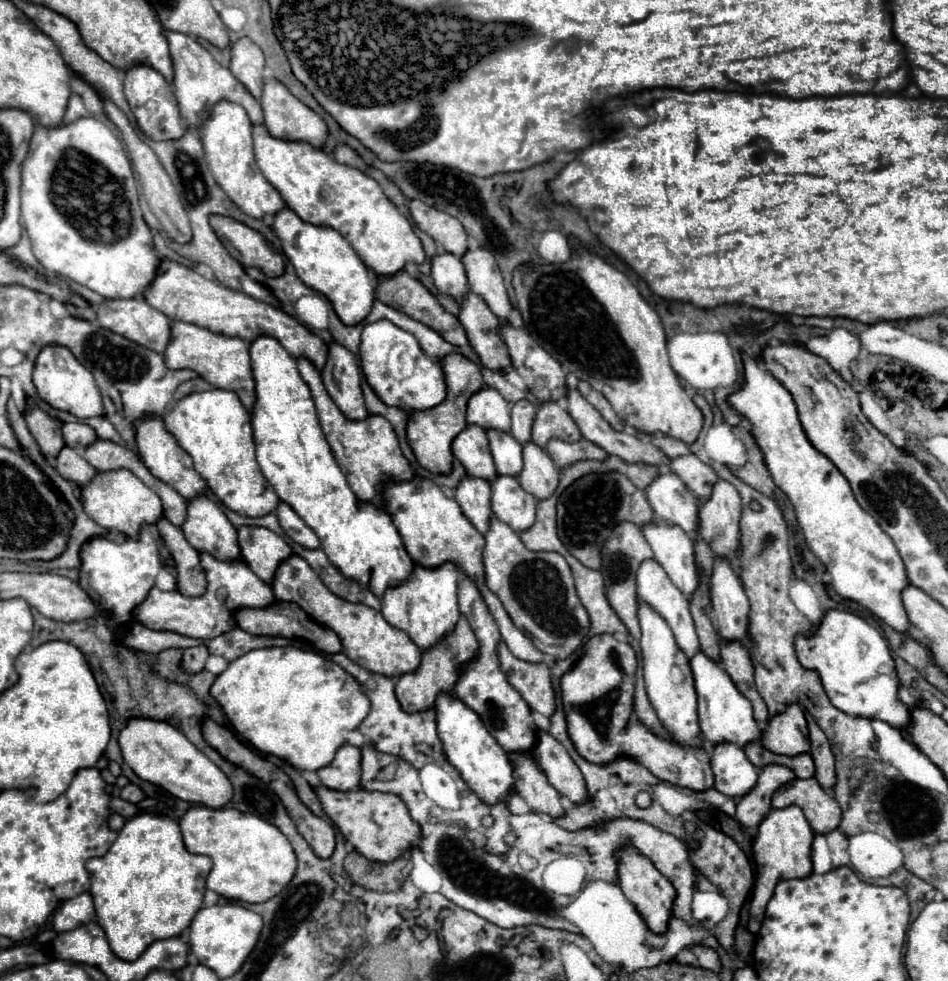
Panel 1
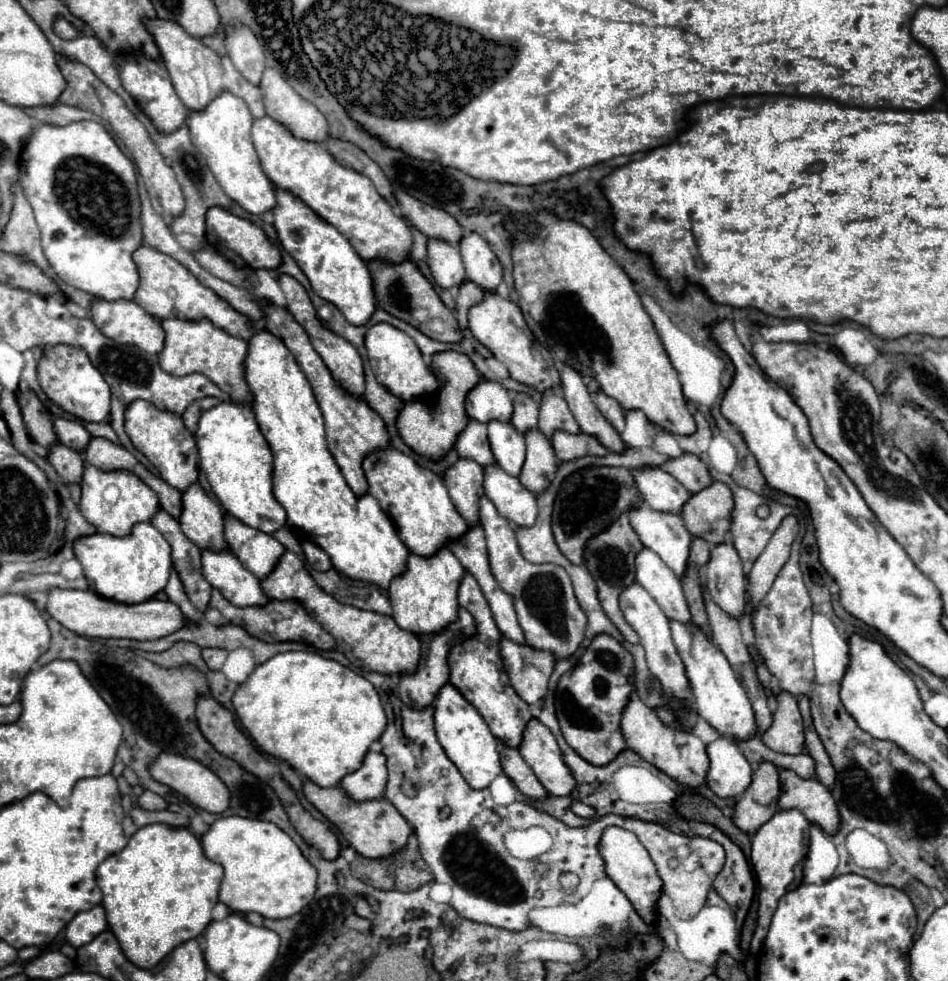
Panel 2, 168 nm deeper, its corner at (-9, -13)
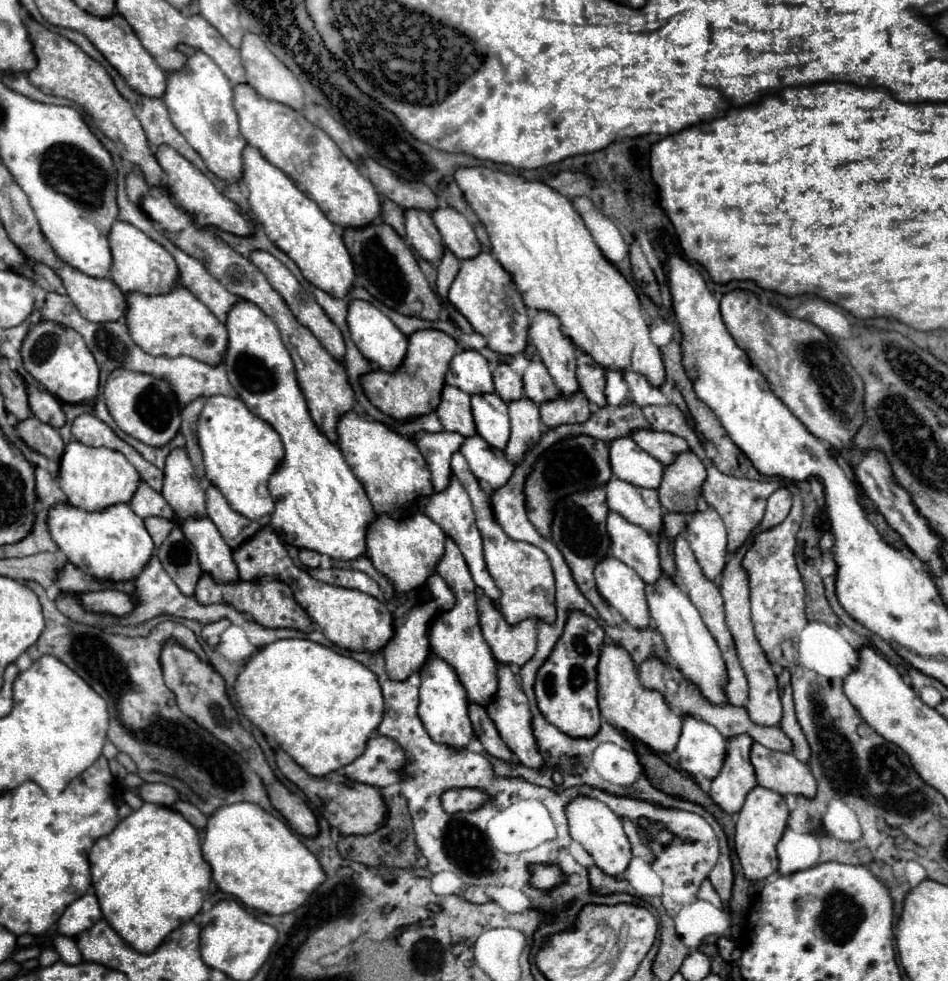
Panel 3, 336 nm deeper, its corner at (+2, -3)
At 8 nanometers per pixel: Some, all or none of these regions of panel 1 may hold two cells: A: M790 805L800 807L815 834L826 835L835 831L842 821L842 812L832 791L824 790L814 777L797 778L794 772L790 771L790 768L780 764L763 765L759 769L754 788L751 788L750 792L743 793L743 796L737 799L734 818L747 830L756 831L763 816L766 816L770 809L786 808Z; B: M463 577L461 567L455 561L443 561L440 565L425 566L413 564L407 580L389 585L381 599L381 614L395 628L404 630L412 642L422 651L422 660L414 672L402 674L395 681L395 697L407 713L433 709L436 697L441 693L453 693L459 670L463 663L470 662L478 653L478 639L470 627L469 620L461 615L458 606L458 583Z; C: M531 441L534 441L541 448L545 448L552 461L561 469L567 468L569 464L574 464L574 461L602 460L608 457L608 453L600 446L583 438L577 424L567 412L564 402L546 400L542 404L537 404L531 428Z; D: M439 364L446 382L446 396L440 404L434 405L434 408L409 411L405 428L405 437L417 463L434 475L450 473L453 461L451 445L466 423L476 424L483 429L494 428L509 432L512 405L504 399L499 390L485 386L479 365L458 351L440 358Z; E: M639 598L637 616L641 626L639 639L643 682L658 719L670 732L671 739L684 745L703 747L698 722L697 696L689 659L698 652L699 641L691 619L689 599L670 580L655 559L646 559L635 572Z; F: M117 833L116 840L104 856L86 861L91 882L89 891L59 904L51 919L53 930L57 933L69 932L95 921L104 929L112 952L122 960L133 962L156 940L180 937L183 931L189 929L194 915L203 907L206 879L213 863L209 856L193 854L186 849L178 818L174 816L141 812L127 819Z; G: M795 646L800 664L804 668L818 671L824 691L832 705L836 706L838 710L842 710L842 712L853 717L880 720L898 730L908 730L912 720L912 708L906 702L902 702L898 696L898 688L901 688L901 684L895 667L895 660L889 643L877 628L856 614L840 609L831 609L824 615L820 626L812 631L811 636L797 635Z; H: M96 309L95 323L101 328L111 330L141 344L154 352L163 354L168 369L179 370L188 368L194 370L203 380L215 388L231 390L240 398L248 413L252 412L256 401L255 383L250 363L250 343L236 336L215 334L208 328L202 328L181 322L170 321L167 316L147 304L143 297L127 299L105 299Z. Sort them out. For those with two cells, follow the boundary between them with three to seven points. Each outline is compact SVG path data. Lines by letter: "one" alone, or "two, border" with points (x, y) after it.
A: two, border (796, 777), (784, 783), (771, 796), (771, 808)
B: two, border (461, 615), (448, 632), (423, 650)
C: two, border (582, 437), (577, 440), (564, 440), (554, 436), (545, 444), (545, 447)
D: two, border (485, 386), (478, 389), (467, 400), (465, 410), (467, 422)
E: two, border (639, 600), (645, 601), (665, 621), (677, 645), (688, 659)
F: two, border (89, 891), (88, 893), (92, 898), (95, 911), (95, 920)
G: one
H: two, border (171, 321), (169, 323), (169, 337), (163, 353)

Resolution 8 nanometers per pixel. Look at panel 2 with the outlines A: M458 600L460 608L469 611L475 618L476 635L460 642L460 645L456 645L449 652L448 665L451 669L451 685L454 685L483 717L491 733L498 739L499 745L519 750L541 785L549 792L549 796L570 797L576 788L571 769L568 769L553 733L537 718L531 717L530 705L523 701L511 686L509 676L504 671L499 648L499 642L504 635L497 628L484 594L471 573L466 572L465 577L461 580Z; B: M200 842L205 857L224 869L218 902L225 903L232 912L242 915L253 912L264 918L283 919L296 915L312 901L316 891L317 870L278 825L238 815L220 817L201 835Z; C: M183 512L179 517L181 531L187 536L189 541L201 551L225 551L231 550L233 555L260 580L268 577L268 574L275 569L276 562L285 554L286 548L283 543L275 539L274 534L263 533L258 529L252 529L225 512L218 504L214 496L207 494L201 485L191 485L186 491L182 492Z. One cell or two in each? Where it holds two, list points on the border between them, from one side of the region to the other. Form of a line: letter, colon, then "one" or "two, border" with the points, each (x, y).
A: two, border (531, 717), (523, 729), (522, 740), (518, 748)
B: one
C: two, border (225, 515), (224, 538), (230, 549)

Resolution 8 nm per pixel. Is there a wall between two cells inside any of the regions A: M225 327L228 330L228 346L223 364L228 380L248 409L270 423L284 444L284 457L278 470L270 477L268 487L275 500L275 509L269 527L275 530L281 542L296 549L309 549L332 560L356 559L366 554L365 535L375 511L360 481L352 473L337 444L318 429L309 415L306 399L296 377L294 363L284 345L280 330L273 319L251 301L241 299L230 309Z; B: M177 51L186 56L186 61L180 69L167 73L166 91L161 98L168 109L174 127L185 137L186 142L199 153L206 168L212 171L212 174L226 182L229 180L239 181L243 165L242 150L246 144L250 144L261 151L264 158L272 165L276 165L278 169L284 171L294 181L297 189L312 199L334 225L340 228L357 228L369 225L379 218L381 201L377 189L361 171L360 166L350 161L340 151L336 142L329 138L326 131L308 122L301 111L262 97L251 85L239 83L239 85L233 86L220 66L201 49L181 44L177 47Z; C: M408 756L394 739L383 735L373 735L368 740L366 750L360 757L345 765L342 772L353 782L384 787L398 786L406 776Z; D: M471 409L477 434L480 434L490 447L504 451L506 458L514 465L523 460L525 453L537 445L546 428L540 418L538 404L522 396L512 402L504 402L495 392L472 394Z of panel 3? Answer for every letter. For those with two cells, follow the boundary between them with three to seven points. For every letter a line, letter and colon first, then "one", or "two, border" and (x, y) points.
A: one
B: two, border (233, 86), (233, 109), (238, 118), (239, 131), (247, 143)
C: one
D: two, border (507, 402), (509, 431), (503, 450)

